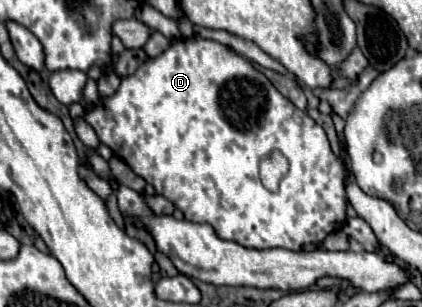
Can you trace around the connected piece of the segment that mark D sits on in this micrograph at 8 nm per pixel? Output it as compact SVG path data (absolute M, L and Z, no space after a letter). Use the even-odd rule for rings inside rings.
M194 38L194 40L174 40L172 46L156 56L146 60L146 64L142 64L136 74L128 76L122 80L118 92L110 98L100 98L94 106L92 112L88 112L84 116L84 120L94 128L96 136L100 138L102 144L106 144L108 148L112 148L112 152L124 160L138 176L142 176L148 184L152 184L156 188L156 194L168 198L170 202L174 202L174 206L178 210L184 212L186 220L190 222L206 222L210 226L214 226L216 234L224 240L232 240L238 242L246 248L254 248L254 250L264 250L264 248L286 248L286 250L302 250L306 244L320 244L328 234L336 232L342 228L342 224L346 222L346 188L344 188L344 166L340 162L340 158L336 158L336 154L330 148L328 136L322 130L322 126L318 126L306 112L298 110L288 98L284 98L274 86L272 82L260 72L256 70L250 60L234 54L228 46L218 44L214 40L204 40L204 38ZM272 150L280 150L282 156L288 160L290 170L280 181L278 192L270 192L264 188L260 174L258 174L258 164L262 158L266 158Z

